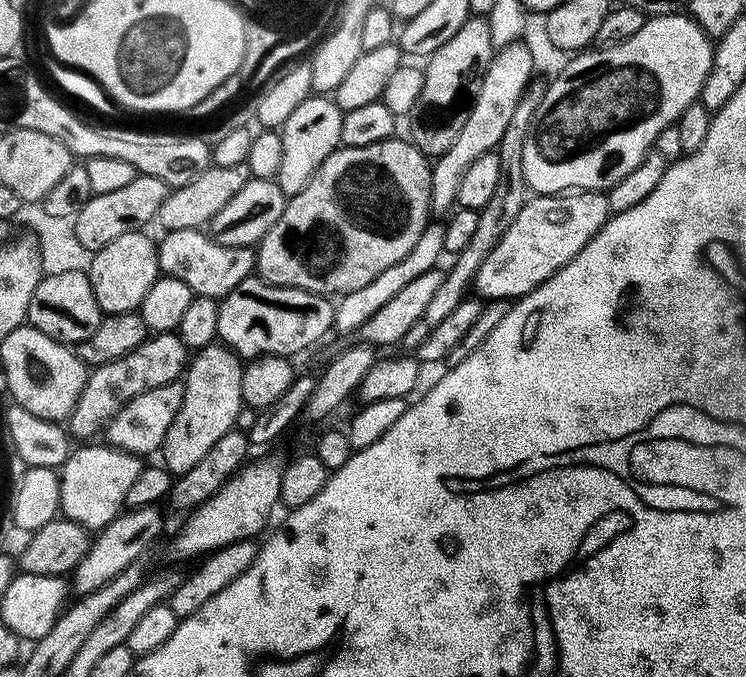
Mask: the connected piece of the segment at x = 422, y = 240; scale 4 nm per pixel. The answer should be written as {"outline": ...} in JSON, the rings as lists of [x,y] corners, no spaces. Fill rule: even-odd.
{"outline":[[[430,222],[422,230],[418,242],[414,242],[414,250],[410,250],[410,254],[406,254],[406,258],[402,258],[402,262],[394,262],[394,266],[390,266],[390,270],[382,270],[382,274],[378,274],[378,278],[374,278],[374,282],[366,282],[366,286],[362,286],[362,290],[354,290],[335,301],[335,331],[337,333],[339,331],[359,333],[361,326],[386,302],[390,302],[390,298],[394,298],[394,294],[398,294],[398,290],[410,286],[410,282],[414,282],[414,278],[433,271],[439,265],[436,263],[439,262],[440,256],[444,255],[444,224]]]}

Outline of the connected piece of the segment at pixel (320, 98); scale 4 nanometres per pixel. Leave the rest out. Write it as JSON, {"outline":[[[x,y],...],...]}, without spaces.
{"outline":[[[313,94],[307,96],[298,106],[294,106],[294,114],[286,118],[282,129],[284,153],[278,183],[285,197],[297,196],[314,174],[316,167],[324,161],[324,157],[333,152],[334,142],[339,141],[342,134],[343,117],[344,113],[336,105],[335,99],[327,95]]]}

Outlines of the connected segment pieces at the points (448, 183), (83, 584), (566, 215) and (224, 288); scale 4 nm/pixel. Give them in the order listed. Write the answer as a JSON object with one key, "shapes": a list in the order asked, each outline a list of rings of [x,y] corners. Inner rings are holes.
{"shapes":[[[[523,43],[509,44],[493,55],[492,61],[483,69],[480,83],[473,95],[466,122],[462,122],[462,130],[458,130],[458,138],[454,138],[454,146],[441,156],[435,157],[432,164],[432,204],[431,211],[447,213],[456,204],[458,182],[462,174],[466,174],[466,166],[474,162],[482,154],[499,149],[502,134],[510,124],[510,114],[514,114],[514,106],[518,106],[518,98],[528,86],[532,73],[532,52],[523,48]]],[[[152,506],[124,510],[106,527],[99,529],[95,533],[92,544],[88,547],[88,553],[82,558],[76,571],[71,573],[71,587],[75,591],[77,588],[77,593],[80,594],[92,592],[98,590],[98,586],[106,586],[106,582],[110,582],[110,578],[114,578],[114,574],[126,570],[126,566],[130,566],[130,562],[134,562],[134,558],[138,558],[138,554],[146,551],[152,536],[159,534],[160,516],[156,511],[157,509]]],[[[569,190],[563,194],[536,194],[525,199],[518,214],[496,242],[494,248],[476,271],[474,292],[485,301],[506,300],[515,302],[546,282],[559,268],[566,266],[596,236],[610,219],[608,197],[600,190]]],[[[199,228],[164,232],[161,237],[156,250],[161,273],[186,282],[195,295],[219,301],[228,296],[238,282],[249,279],[256,271],[256,253],[252,248],[220,244],[207,231]]]]}

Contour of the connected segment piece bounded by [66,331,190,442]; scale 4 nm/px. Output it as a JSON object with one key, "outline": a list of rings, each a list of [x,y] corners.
{"outline":[[[175,331],[158,332],[149,335],[142,346],[135,348],[117,360],[105,364],[97,364],[91,369],[82,386],[82,394],[78,394],[78,402],[72,415],[66,421],[67,431],[76,442],[88,442],[101,435],[102,429],[109,420],[130,402],[130,398],[138,398],[146,390],[154,390],[158,386],[175,384],[186,371],[186,361],[189,359],[189,349],[185,348]]]}

